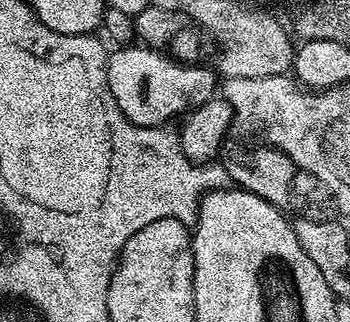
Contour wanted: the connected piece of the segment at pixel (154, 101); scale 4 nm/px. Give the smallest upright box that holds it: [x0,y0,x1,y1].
[107,45,219,126]

